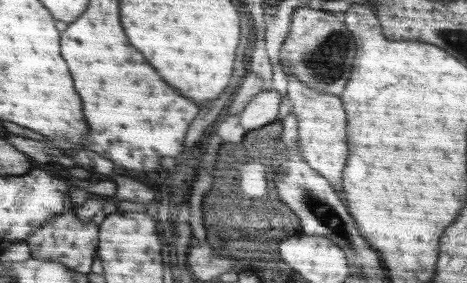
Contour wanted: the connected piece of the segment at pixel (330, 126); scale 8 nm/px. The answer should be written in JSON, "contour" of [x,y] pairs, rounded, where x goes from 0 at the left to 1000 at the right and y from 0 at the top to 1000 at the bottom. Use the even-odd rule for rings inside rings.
{"contour":[[[615,265],[617,314],[615,336],[627,364],[625,399],[636,413],[636,512],[640,512],[640,548],[657,569],[657,583],[692,618],[709,661],[730,654],[734,590],[743,562],[743,505],[739,505],[739,392],[730,371],[730,350],[709,329],[683,329],[683,322],[649,304],[636,272]]]}

